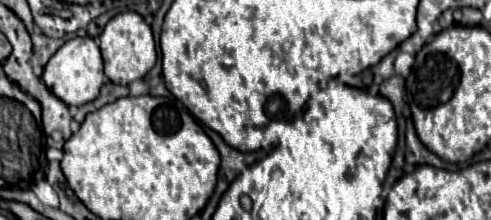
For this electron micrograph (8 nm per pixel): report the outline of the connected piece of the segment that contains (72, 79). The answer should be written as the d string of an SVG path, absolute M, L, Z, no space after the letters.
M72 38L68 40L58 52L48 60L44 66L42 82L48 86L48 90L60 98L68 106L82 106L86 102L92 102L102 84L104 84L104 70L102 70L102 54L98 44L92 38Z

